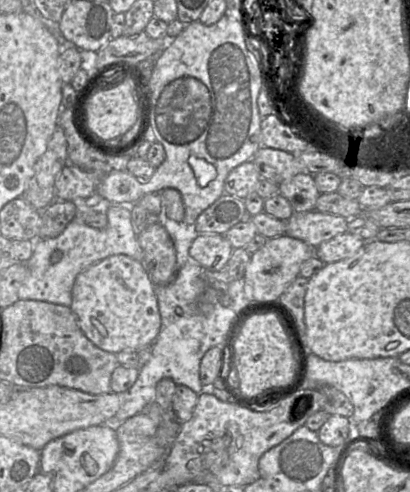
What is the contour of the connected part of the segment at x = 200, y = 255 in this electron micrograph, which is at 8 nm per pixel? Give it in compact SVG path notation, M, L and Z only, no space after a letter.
M198 234L189 249L192 261L212 271L223 270L232 252L224 234Z

